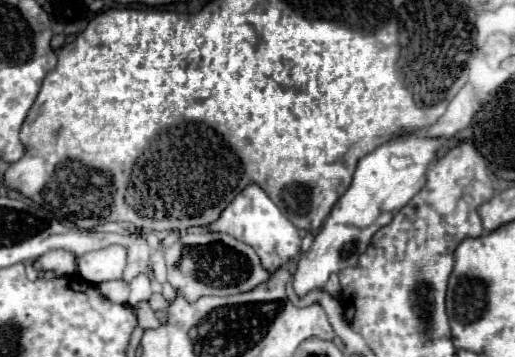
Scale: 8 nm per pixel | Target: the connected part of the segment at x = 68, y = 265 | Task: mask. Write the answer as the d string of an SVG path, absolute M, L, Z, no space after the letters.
M62 249L48 251L40 259L34 261L36 271L53 271L58 277L62 275L72 275L74 271L74 255Z

